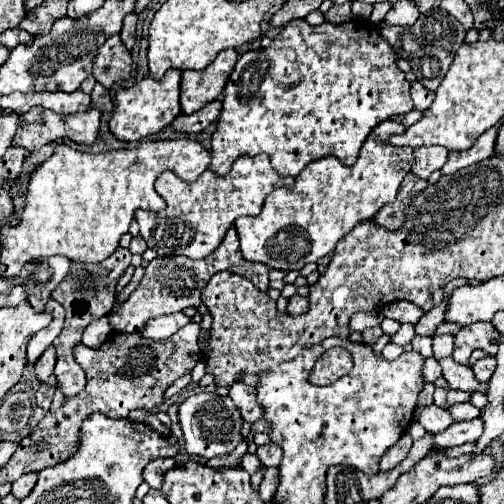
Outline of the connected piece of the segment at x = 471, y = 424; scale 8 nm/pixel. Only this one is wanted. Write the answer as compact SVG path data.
M472 419L472 421L460 421L454 423L452 427L440 431L434 435L434 445L436 447L456 447L464 445L468 441L476 441L484 431L482 419Z

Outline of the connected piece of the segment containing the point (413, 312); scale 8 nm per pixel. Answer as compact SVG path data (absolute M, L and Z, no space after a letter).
M406 300L384 305L381 307L381 312L384 317L396 319L400 323L412 323L412 325L416 325L418 319L422 317L422 309Z

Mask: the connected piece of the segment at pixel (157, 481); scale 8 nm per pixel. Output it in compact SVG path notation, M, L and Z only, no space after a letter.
M156 459L152 461L146 469L144 469L144 481L154 487L154 489L160 489L162 487L162 481L164 481L164 473L174 469L176 465L176 459Z

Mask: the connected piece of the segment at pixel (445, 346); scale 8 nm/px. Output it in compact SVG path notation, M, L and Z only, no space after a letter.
M436 335L434 337L434 357L450 357L452 355L452 335Z

